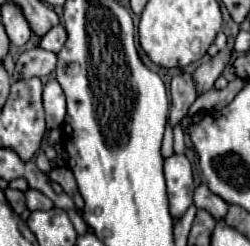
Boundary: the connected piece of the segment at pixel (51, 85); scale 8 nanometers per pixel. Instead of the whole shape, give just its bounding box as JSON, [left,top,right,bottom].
[42,80,66,130]

